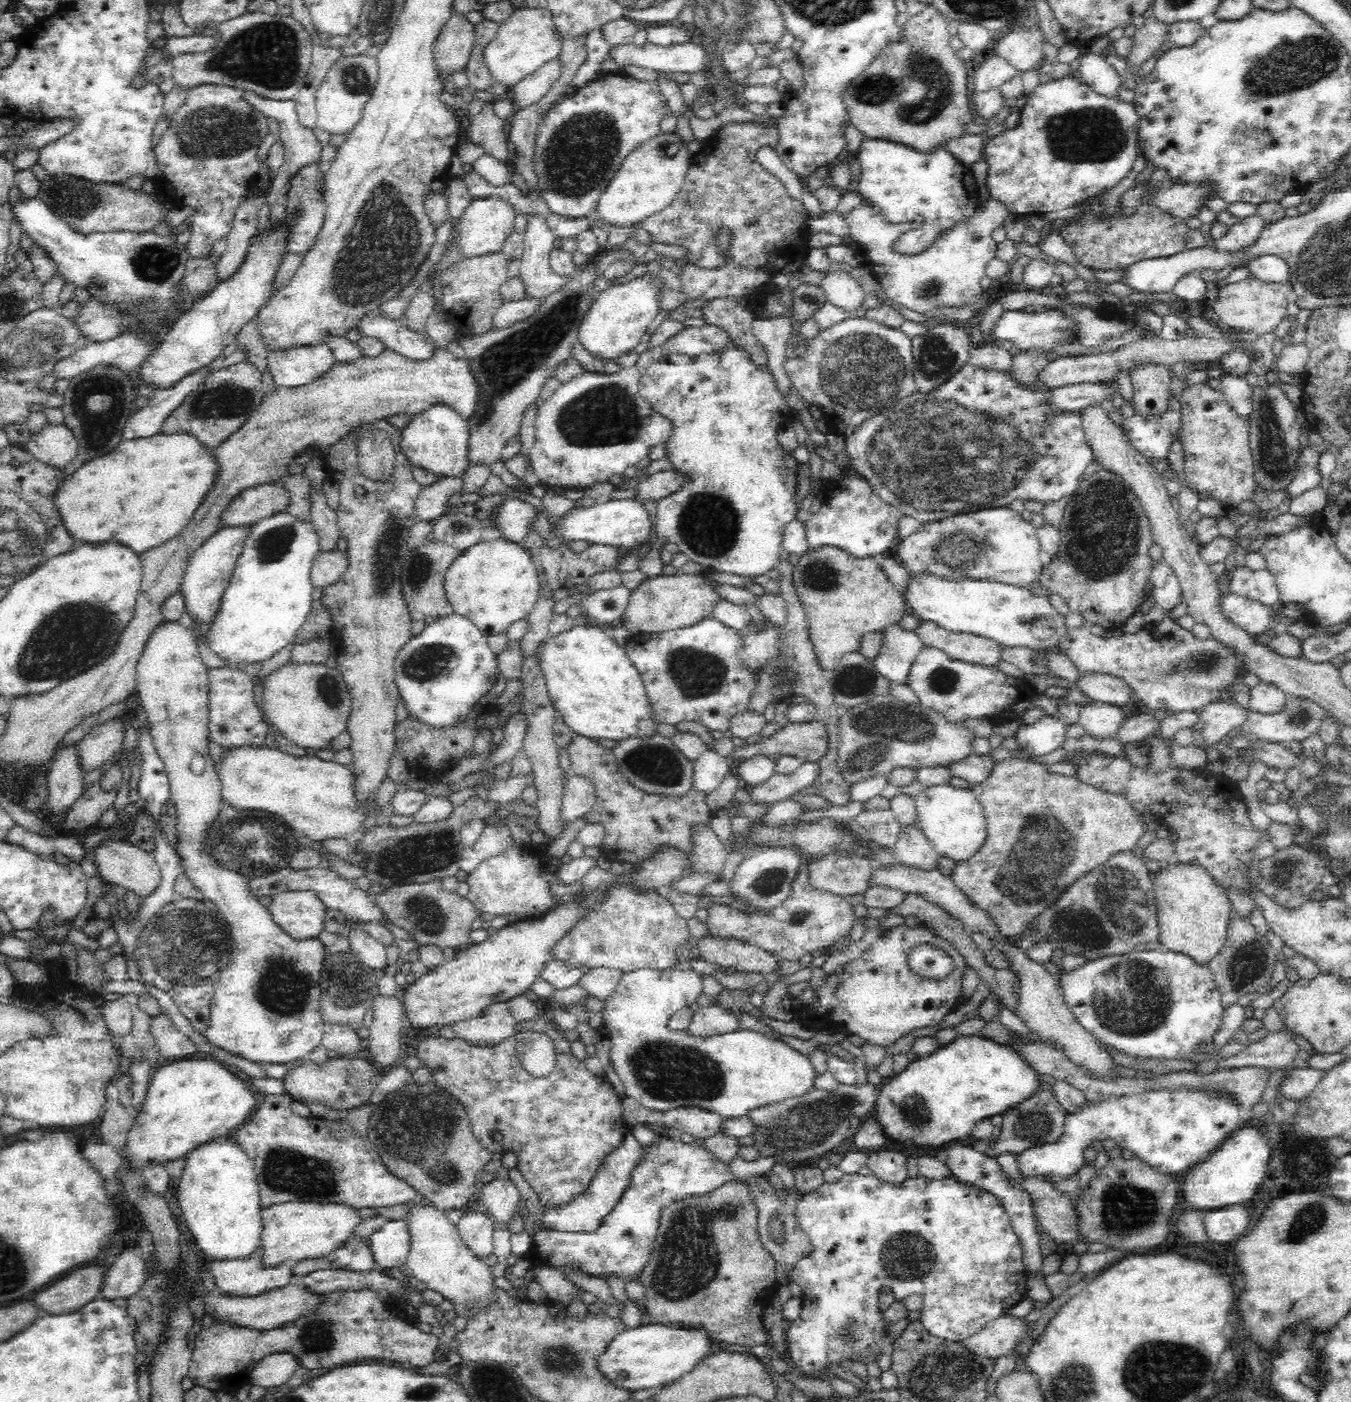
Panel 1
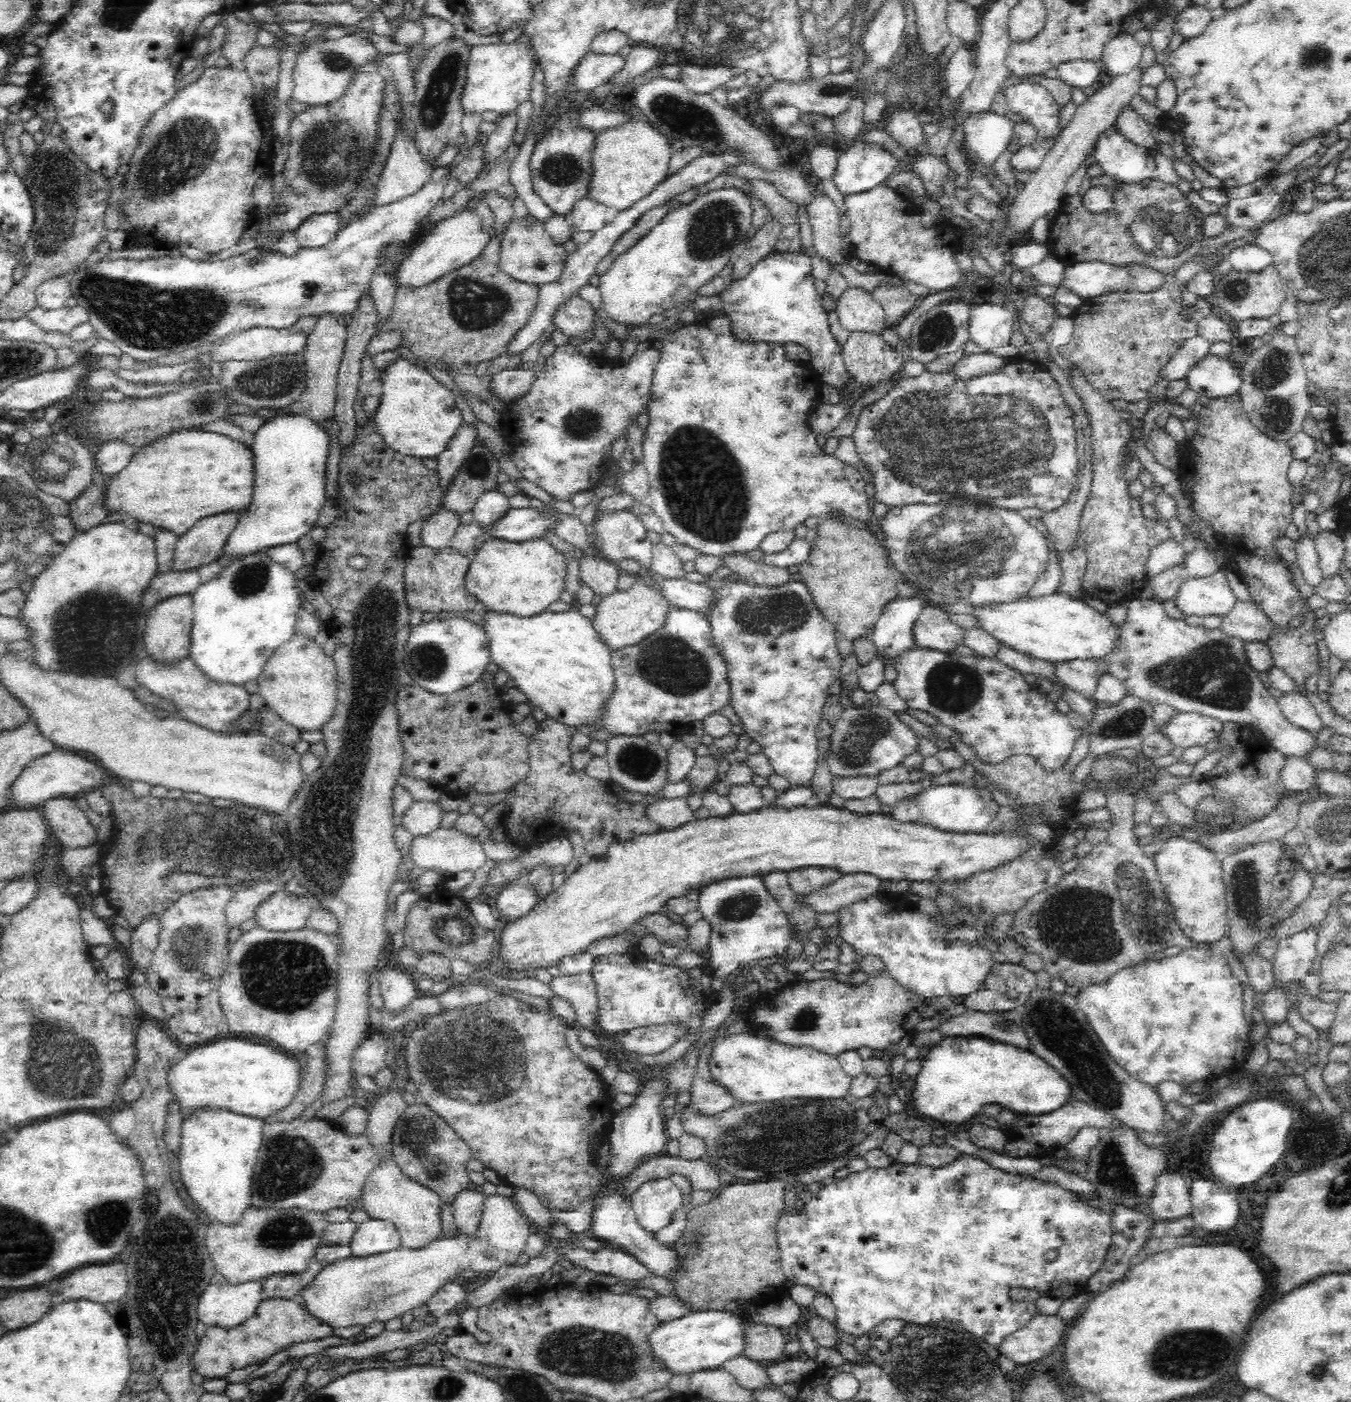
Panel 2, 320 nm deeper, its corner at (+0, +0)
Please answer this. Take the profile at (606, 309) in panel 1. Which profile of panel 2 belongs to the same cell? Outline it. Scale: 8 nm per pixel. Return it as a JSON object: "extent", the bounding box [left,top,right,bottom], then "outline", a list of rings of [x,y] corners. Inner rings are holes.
{"extent":[598,190,752,327],"outline":[[[716,190],[699,195],[690,205],[670,212],[645,238],[622,254],[598,282],[601,292],[600,314],[622,327],[646,324],[654,314],[662,314],[674,306],[687,304],[688,295],[712,280],[731,264],[734,248],[744,244],[746,232],[752,226],[752,207],[742,193]]]}

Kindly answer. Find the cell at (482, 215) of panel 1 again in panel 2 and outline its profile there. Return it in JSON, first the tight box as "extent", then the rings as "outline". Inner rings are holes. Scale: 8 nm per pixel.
{"extent":[394,210,493,287],"outline":[[[462,210],[436,224],[430,235],[422,242],[416,240],[399,270],[394,274],[396,286],[413,287],[430,284],[446,274],[471,264],[493,237],[486,232],[482,218],[472,210]]]}

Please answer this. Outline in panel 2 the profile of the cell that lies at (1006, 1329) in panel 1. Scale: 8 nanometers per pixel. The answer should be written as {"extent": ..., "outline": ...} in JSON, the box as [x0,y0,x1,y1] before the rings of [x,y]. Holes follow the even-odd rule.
{"extent":[997,1313,1065,1364],"outline":[[[1036,1313],[1021,1329],[1007,1334],[997,1351],[1014,1364],[1030,1364],[1062,1344],[1065,1323],[1057,1314]]]}

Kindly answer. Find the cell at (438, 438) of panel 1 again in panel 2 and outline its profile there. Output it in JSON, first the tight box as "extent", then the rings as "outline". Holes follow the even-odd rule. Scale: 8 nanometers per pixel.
{"extent":[373,357,463,464],"outline":[[[398,357],[386,368],[382,378],[382,402],[373,417],[378,433],[390,448],[432,464],[463,425],[454,398],[452,391],[424,367]]]}

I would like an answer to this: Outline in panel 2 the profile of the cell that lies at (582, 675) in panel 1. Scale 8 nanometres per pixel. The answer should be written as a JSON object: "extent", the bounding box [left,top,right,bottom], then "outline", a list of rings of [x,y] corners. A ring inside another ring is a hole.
{"extent":[483,608,617,730],"outline":[[[572,608],[554,613],[546,610],[530,618],[486,613],[483,628],[490,639],[491,661],[517,683],[516,688],[528,697],[531,706],[542,710],[547,718],[566,726],[574,726],[577,730],[581,727],[594,727],[605,720],[607,703],[612,699],[617,684],[612,668],[613,651],[594,629],[592,617],[588,618]]]}

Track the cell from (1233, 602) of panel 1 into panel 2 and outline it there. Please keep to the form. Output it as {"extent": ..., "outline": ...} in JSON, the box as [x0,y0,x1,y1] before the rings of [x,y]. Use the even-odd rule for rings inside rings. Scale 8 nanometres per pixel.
{"extent":[1173,570,1238,616],"outline":[[[1222,570],[1202,578],[1189,578],[1173,597],[1185,616],[1226,616],[1238,604]]]}

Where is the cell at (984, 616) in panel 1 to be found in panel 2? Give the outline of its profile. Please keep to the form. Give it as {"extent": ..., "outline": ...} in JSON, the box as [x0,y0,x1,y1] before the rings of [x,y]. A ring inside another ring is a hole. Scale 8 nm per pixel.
{"extent":[972,593,1120,662],"outline":[[[1064,593],[1041,597],[1022,595],[1006,602],[974,605],[972,618],[976,627],[990,634],[1002,645],[1032,658],[1046,662],[1068,662],[1076,659],[1099,660],[1114,650],[1120,626],[1108,620],[1104,613],[1089,607],[1079,598]]]}

